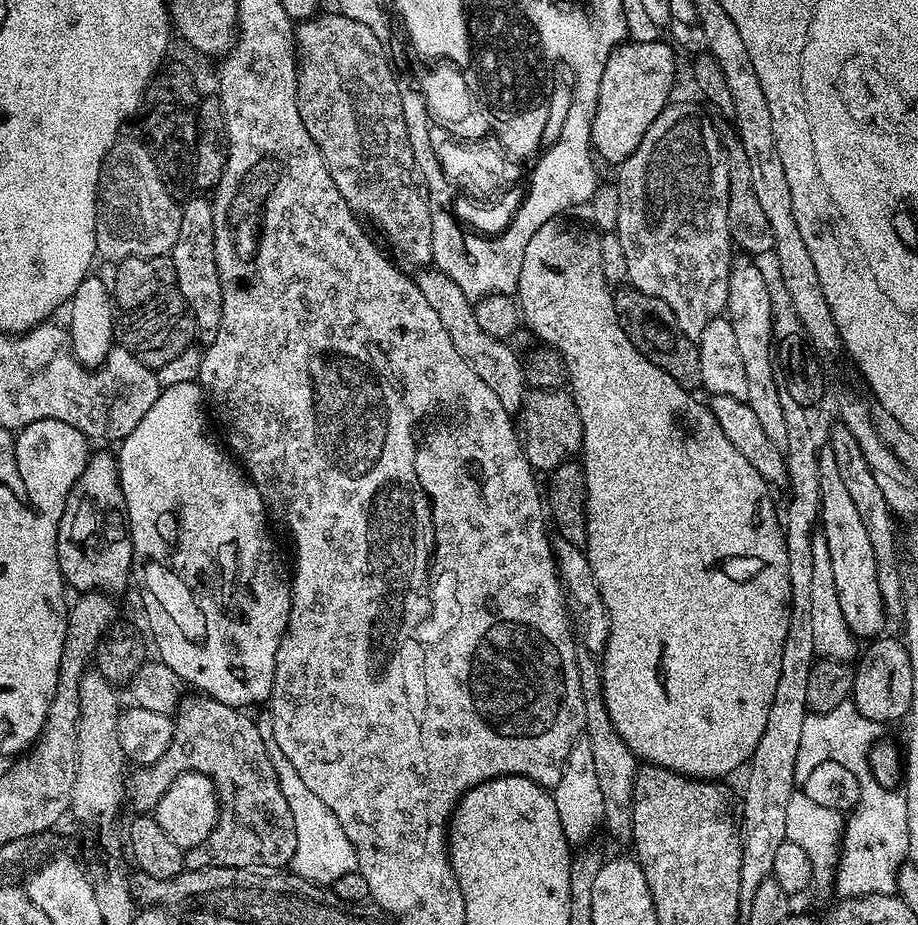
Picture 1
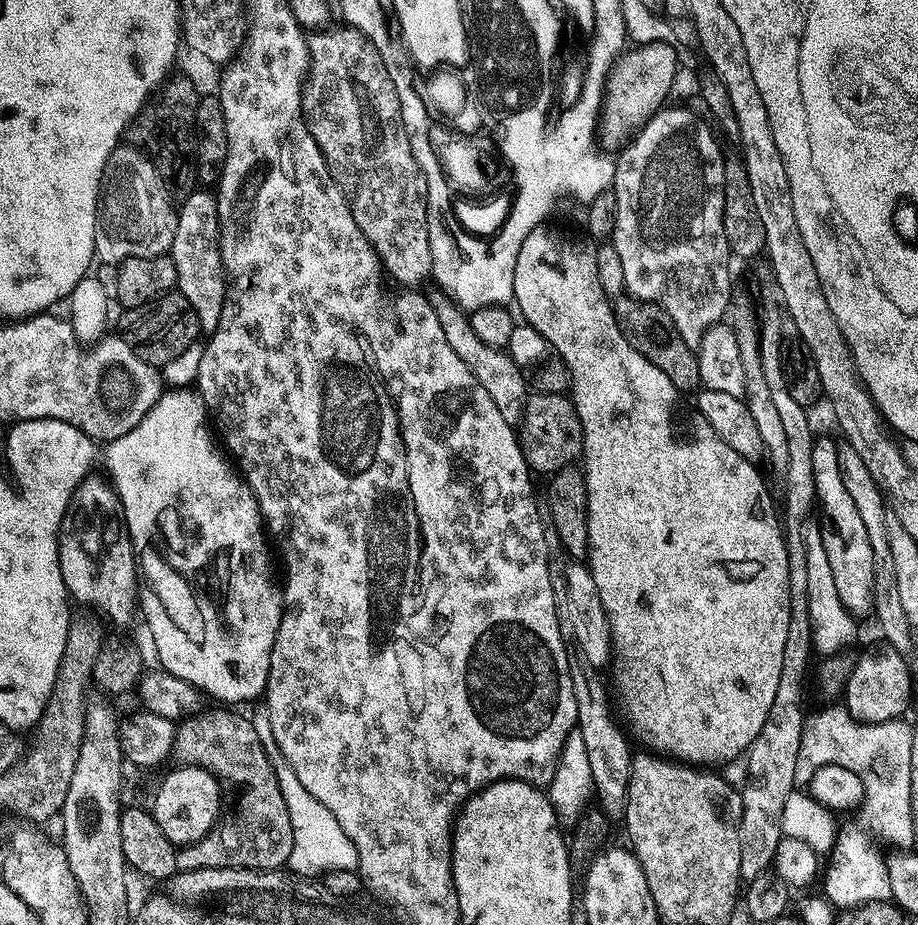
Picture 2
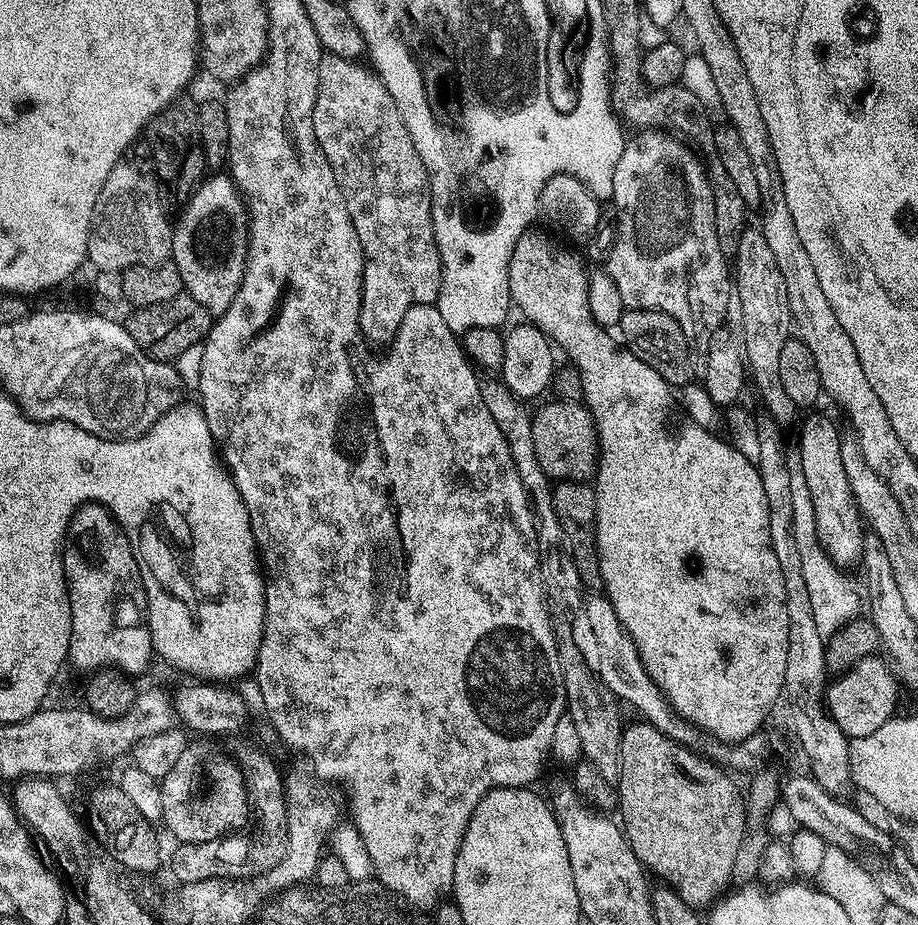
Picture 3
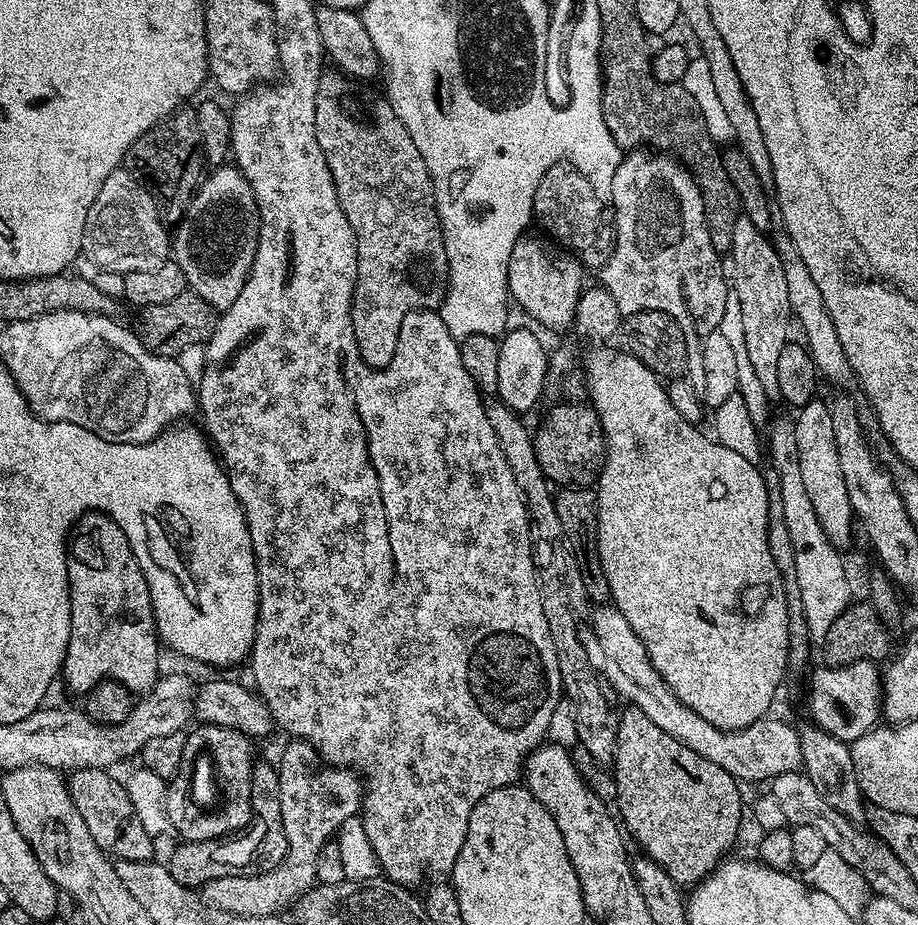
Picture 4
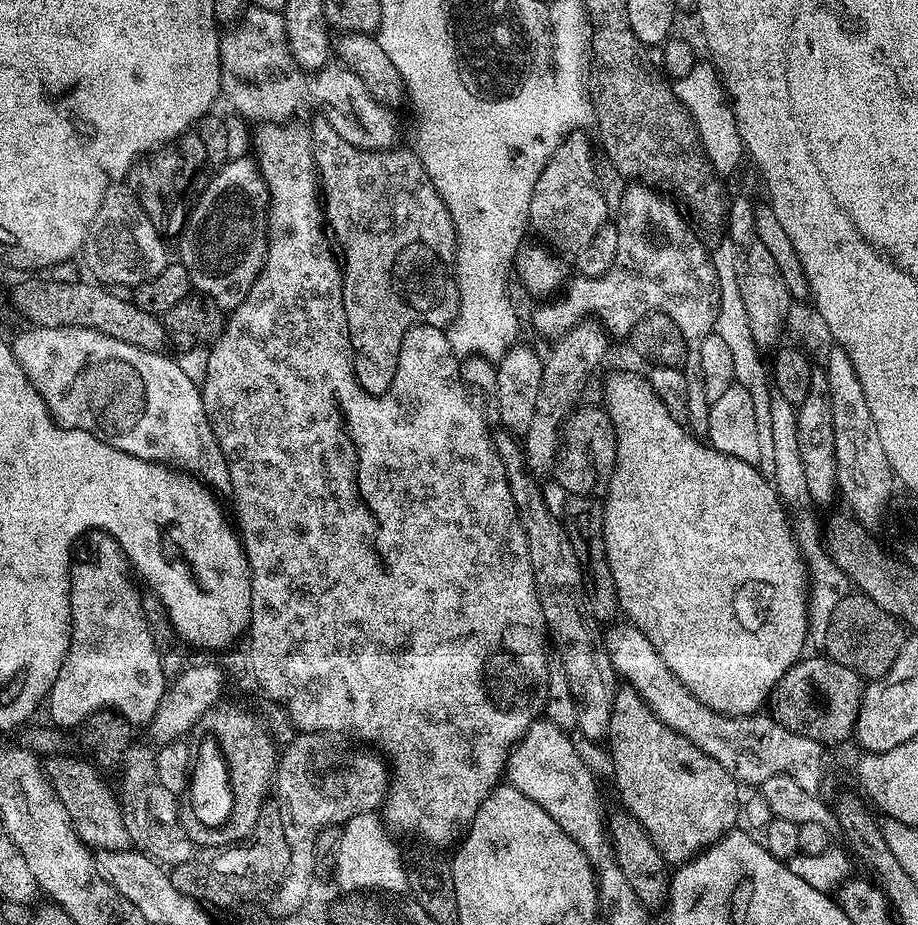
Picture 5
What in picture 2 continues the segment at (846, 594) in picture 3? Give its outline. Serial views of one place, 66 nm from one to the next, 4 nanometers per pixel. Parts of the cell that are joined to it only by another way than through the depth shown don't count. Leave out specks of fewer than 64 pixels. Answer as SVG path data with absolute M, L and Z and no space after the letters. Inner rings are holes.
M815 519L804 522L804 545L806 546L806 600L808 602L808 620L812 624L812 646L821 657L843 652L856 638L857 617L848 612L834 583L834 574L830 571L830 561L822 547L820 525Z

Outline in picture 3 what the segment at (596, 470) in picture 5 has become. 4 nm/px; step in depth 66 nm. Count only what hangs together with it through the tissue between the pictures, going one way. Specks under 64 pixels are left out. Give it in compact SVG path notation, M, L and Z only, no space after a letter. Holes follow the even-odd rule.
M559 398L547 401L548 410L535 409L532 417L534 426L534 454L542 462L542 470L553 481L591 481L596 475L598 445L596 427L592 416L583 403Z

